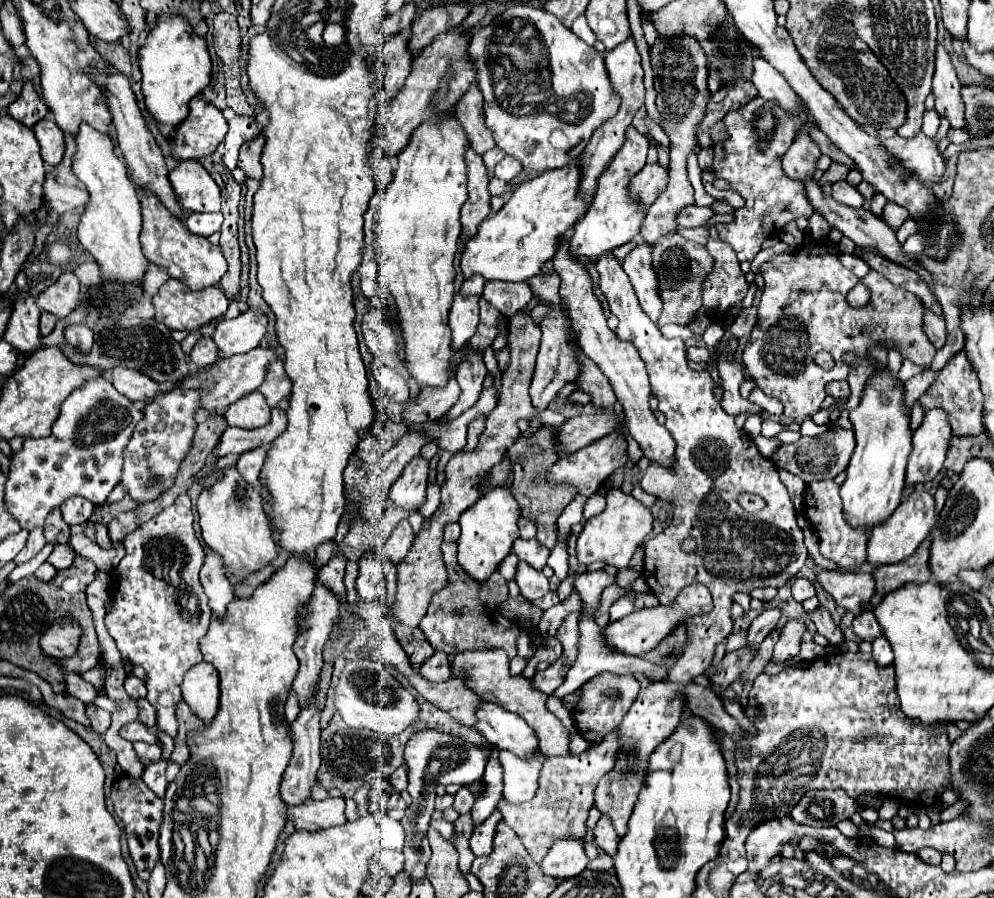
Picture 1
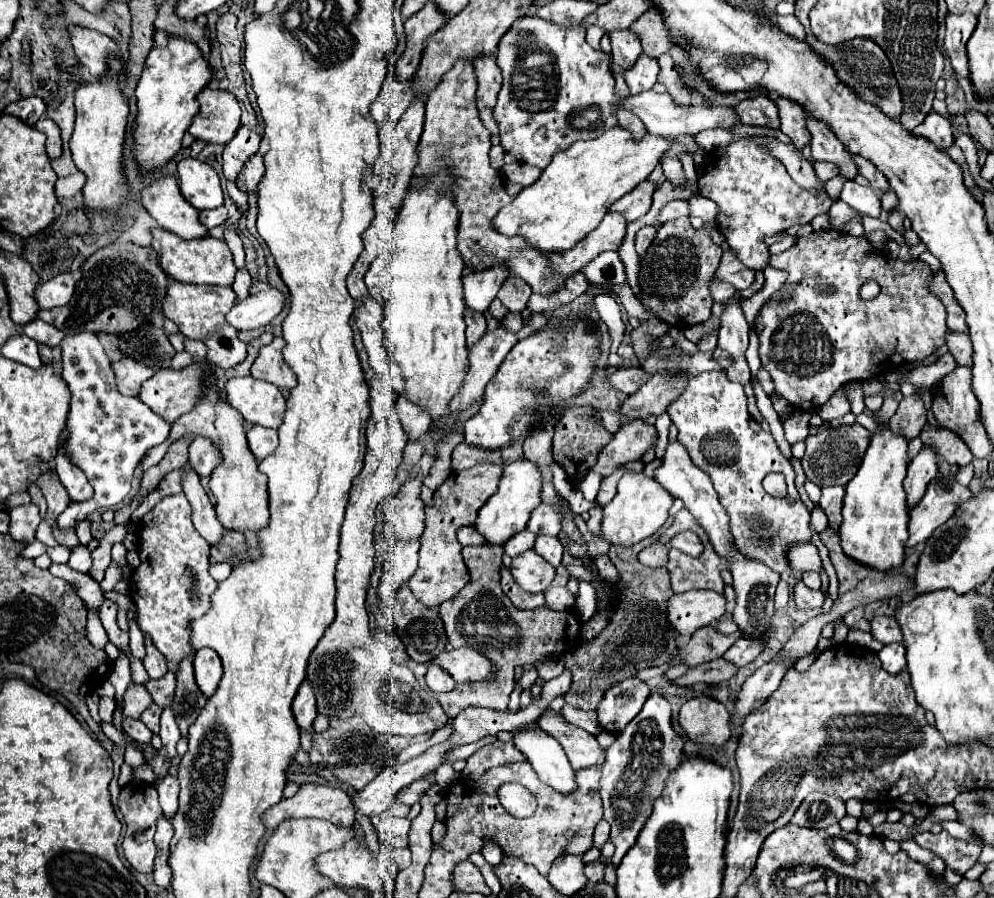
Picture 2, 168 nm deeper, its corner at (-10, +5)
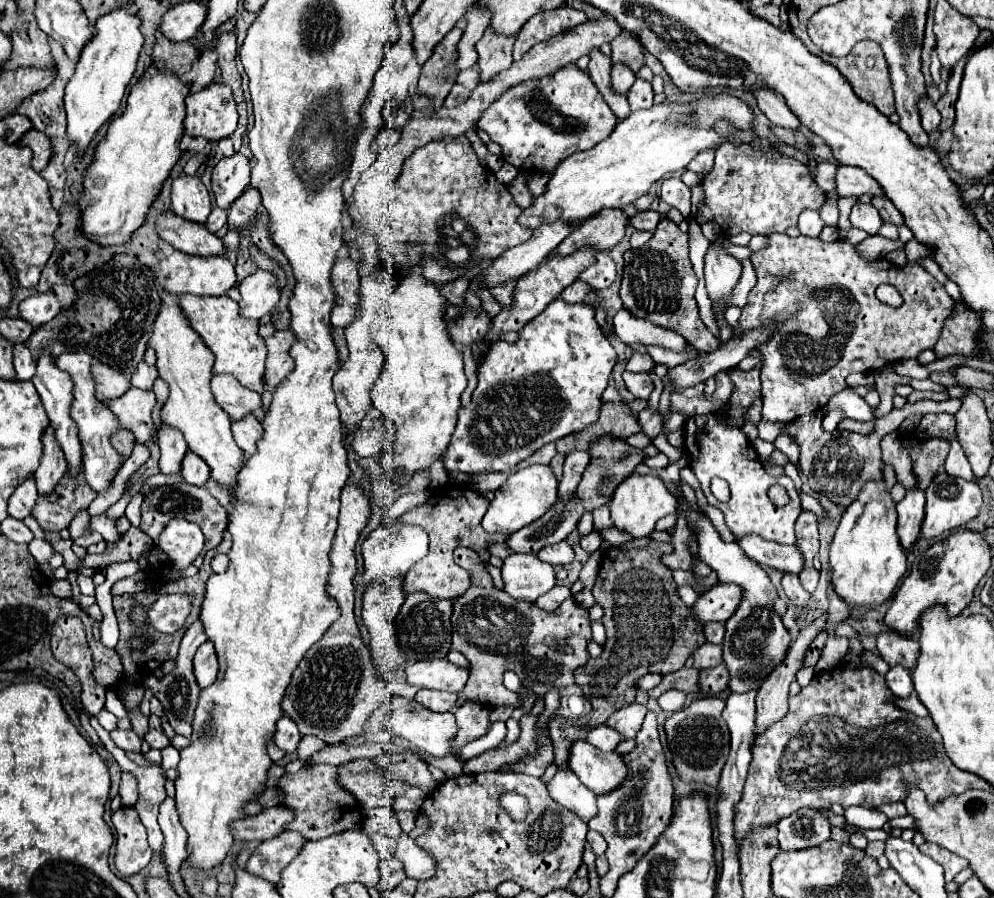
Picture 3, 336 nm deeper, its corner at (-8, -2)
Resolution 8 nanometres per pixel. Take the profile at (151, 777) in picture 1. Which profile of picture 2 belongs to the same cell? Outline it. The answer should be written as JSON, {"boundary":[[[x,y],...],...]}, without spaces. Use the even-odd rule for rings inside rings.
{"boundary":[[[166,775],[162,777],[162,781],[158,781],[158,795],[160,795],[160,805],[162,811],[166,813],[166,817],[174,817],[176,809],[178,809],[178,779],[174,775]]]}

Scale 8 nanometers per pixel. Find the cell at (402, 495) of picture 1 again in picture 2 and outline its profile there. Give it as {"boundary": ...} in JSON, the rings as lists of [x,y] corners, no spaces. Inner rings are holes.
{"boundary":[[[410,477],[386,507],[388,511],[384,511],[386,527],[394,529],[396,539],[410,539],[422,535],[426,507],[424,501],[420,499],[422,485],[424,485],[422,479]]]}

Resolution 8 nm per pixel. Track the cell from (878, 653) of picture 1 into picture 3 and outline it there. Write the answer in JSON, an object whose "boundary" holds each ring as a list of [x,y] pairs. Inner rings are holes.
{"boundary":[[[902,666],[890,668],[890,672],[886,674],[886,684],[888,684],[888,688],[892,692],[896,692],[898,698],[908,698],[914,692],[910,670],[906,670]]]}

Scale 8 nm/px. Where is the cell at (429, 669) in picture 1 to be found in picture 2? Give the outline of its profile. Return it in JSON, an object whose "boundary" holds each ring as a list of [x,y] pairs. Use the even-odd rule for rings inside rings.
{"boundary":[[[430,663],[428,665],[428,673],[426,673],[426,685],[432,691],[440,693],[440,691],[452,691],[456,681],[450,677],[450,673],[446,673],[444,669],[438,669],[438,665]]]}

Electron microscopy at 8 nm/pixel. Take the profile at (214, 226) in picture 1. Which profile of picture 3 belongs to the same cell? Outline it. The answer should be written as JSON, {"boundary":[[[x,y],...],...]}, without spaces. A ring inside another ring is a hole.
{"boundary":[[[214,206],[212,212],[210,212],[210,216],[208,216],[206,228],[208,228],[210,232],[218,232],[222,226],[226,226],[226,210]]]}

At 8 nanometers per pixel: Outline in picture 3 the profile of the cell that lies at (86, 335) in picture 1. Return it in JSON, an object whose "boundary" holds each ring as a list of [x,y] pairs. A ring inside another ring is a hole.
{"boundary":[[[64,352],[58,356],[58,366],[72,376],[74,382],[74,402],[72,402],[72,418],[78,424],[80,440],[82,440],[82,456],[84,456],[84,474],[88,484],[100,494],[112,486],[114,476],[120,470],[120,454],[110,446],[110,436],[120,430],[114,414],[94,396],[94,380],[90,374],[92,356],[88,352]]]}

